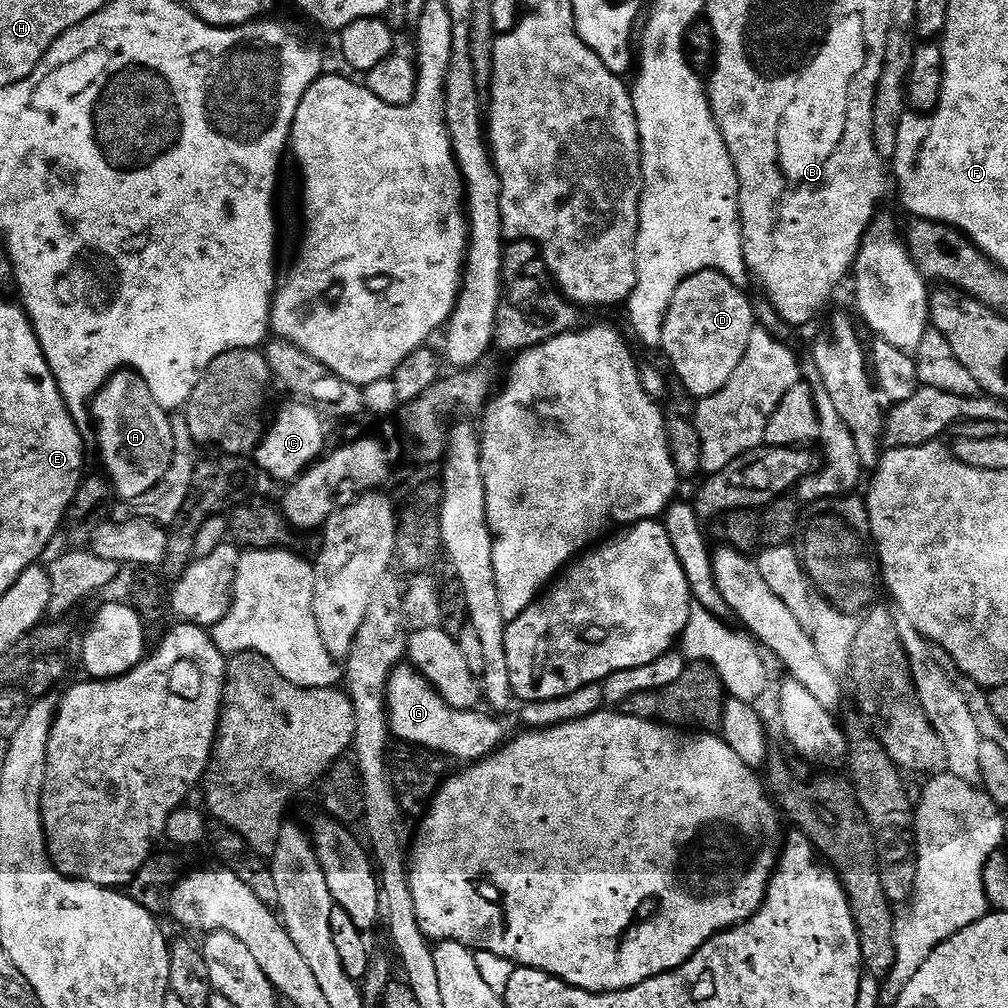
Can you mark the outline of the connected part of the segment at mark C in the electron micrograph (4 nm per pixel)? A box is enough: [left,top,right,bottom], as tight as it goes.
[254,402,324,482]

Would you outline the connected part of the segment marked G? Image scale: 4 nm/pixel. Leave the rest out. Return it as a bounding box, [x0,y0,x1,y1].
[385,664,506,762]

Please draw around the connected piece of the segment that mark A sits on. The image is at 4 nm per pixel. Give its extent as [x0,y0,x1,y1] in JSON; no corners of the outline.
[90,370,174,501]

